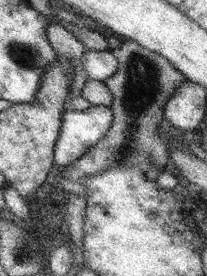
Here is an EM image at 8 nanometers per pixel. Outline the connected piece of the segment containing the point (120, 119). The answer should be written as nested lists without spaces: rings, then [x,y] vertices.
[[[125,39],[118,48],[110,51],[116,56],[119,67],[118,71],[104,82],[112,93],[109,132],[104,140],[92,147],[83,158],[68,165],[62,177],[81,184],[86,175],[100,173],[104,169],[140,167],[147,172],[152,167],[163,170],[170,162],[170,152],[160,137],[159,127],[165,118],[168,100],[176,92],[176,88],[186,82],[186,77],[164,55],[144,48],[136,41]]]

